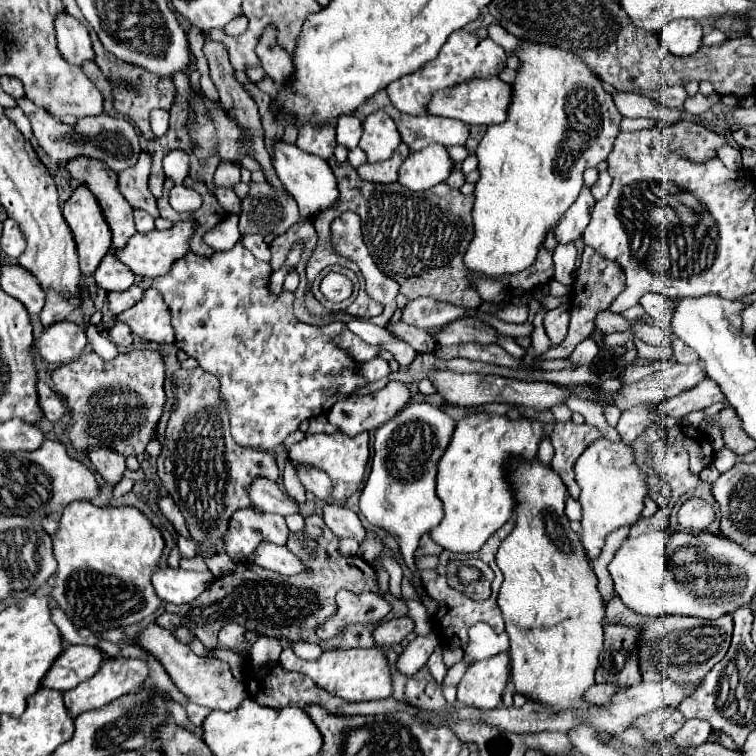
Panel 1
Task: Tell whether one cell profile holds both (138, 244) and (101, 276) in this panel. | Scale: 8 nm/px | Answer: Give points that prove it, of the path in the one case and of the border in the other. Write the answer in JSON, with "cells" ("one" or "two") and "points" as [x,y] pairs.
{"cells":"two","points":[[113,251],[115,257],[117,257],[119,261],[122,261],[127,267],[129,267],[129,269],[133,271],[133,273],[138,278]]}

